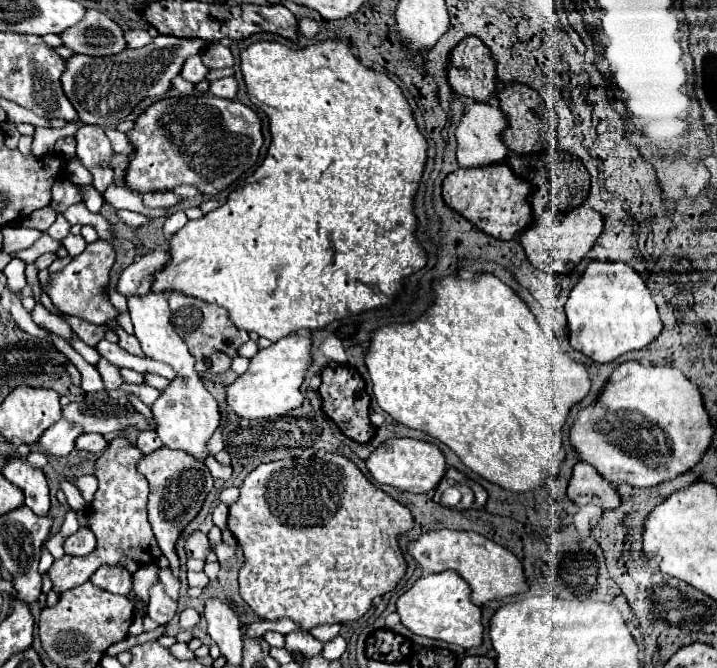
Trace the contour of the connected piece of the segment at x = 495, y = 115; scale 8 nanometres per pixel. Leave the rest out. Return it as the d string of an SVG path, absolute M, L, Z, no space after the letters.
M472 103L466 105L466 113L456 129L456 139L458 139L458 163L464 169L472 169L472 167L488 167L488 165L498 165L504 163L508 157L508 147L502 141L502 133L508 129L508 119L506 115L500 111L500 107L496 103L490 105L482 105L482 103Z

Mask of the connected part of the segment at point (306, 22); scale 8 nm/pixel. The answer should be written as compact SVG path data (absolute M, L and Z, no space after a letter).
M300 17L300 33L306 35L306 37L316 37L320 31L318 23L312 21L312 19L306 19L306 17Z

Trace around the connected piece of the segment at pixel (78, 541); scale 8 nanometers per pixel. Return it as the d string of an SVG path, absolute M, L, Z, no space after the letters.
M80 527L72 537L66 539L64 543L64 549L68 555L90 555L92 549L96 549L96 535L90 533L90 529L86 527Z

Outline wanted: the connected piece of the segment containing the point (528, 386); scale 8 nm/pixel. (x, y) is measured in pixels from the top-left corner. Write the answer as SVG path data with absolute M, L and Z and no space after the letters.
M482 273L482 275L478 275L476 281L466 281L460 277L444 277L434 283L434 291L436 291L436 303L418 321L414 321L410 325L382 327L372 335L370 351L366 353L366 365L368 365L370 379L374 383L374 395L376 395L380 409L386 411L396 423L402 423L410 429L422 429L426 435L448 445L468 469L472 469L474 473L478 473L482 479L486 479L490 483L496 483L496 485L500 485L508 491L516 491L516 493L526 493L530 489L544 487L560 473L560 465L566 459L566 453L562 447L562 429L568 419L568 413L590 391L590 379L588 379L586 367L572 361L560 349L556 339L548 339L542 333L542 329L538 327L538 321L534 319L534 315L530 313L526 303L494 275Z

